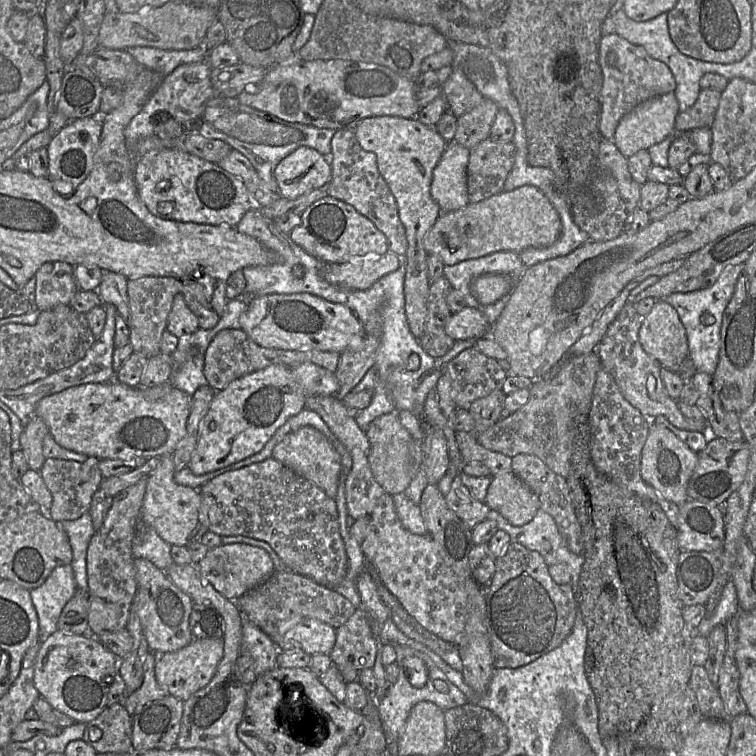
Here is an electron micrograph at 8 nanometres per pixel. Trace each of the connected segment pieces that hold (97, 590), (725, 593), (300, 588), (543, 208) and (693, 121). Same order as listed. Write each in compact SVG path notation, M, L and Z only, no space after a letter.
M149 476L141 478L113 497L112 505L103 525L92 536L86 555L88 584L88 626L92 635L103 631L118 631L126 628L130 609L137 589L136 568L132 554L135 527Z
M730 580L723 588L720 600L709 617L704 617L696 628L697 635L708 637L711 630L718 625L725 623L739 613L738 597L734 583Z
M291 571L275 572L235 602L244 618L267 636L284 635L301 618L315 619L337 629L357 610L357 607L334 589L321 586L312 579Z
M524 185L478 203L469 203L459 210L442 213L426 233L423 245L427 254L437 255L444 265L451 266L501 251L519 253L530 247L547 247L559 238L560 233L561 221L551 202L535 186Z
M701 89L694 105L687 111L679 113L675 120L675 132L686 133L696 128L712 125L719 106L721 92Z

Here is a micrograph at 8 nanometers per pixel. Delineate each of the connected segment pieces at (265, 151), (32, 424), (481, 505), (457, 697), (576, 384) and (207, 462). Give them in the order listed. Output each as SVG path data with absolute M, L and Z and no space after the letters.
M137 46L125 51L143 67L164 77L140 112L125 128L126 147L132 157L134 146L141 139L153 136L155 127L161 122L165 123L168 116L180 123L185 132L197 132L204 138L221 140L240 152L250 161L268 188L277 194L279 193L274 169L297 148L311 148L326 158L331 155L331 140L338 130L289 123L266 112L242 105L237 98L220 95L212 86L211 68L206 63L208 51L202 46L191 50L162 50Z
M33 416L20 435L20 450L24 453L30 470L39 471L46 458L43 455L43 439L50 433L46 423Z
M456 476L449 493L445 496L448 507L465 523L471 530L480 522L488 519L490 508L485 502L476 500L467 487Z
M381 644L374 664L377 682L376 702L377 712L381 719L382 728L386 735L387 744L397 742L405 726L411 709L419 702L429 701L443 711L467 704L466 696L447 678L446 674L435 667L426 667L416 656L416 651L408 646L393 644L396 652L396 663L399 668L397 681L390 684L385 676L385 667L381 661Z
M596 352L564 358L557 372L549 379L533 380L528 402L512 414L503 416L496 424L475 435L476 441L487 450L514 457L529 454L538 457L554 473L567 479L570 472L573 427L578 420L588 418L598 371L602 368Z
M313 363L295 367L271 365L232 381L223 390L216 391L188 468L195 475L203 475L258 453L278 428L305 408L307 397L336 395L338 390L335 373Z

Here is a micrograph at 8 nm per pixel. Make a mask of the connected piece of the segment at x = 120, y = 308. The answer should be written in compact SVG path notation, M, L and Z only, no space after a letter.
M103 271L102 280L98 288L98 294L103 304L114 306L126 323L128 323L130 316L127 284L128 278L126 276Z

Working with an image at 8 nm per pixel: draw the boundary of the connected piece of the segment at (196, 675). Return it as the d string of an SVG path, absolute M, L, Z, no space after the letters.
M193 639L187 646L164 654L158 654L154 667L158 684L168 691L168 695L187 701L195 692L204 688L213 678L223 657L223 639Z

